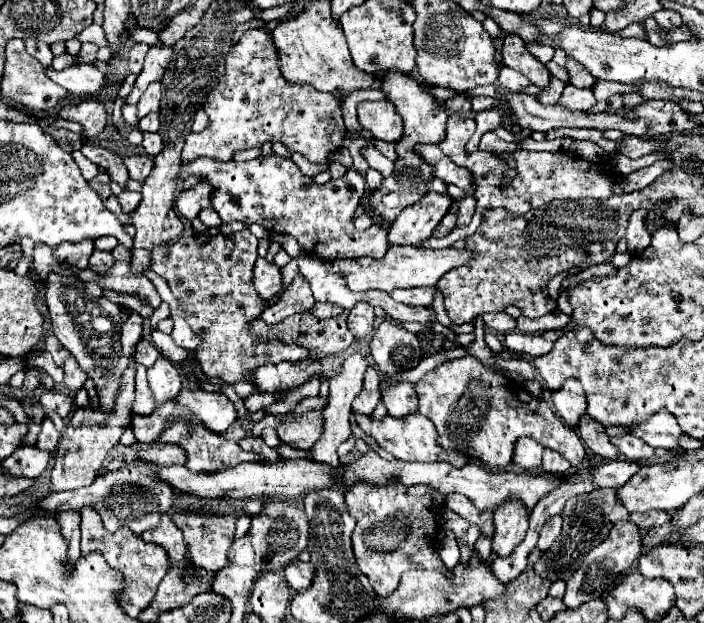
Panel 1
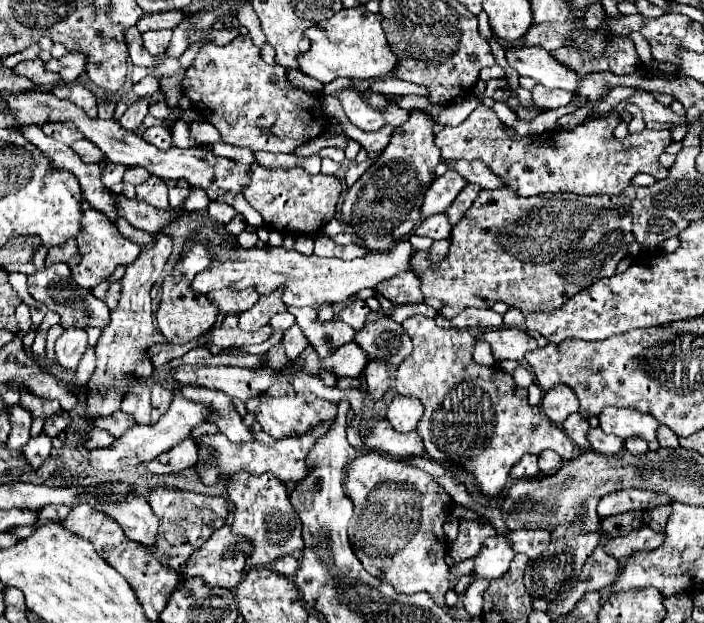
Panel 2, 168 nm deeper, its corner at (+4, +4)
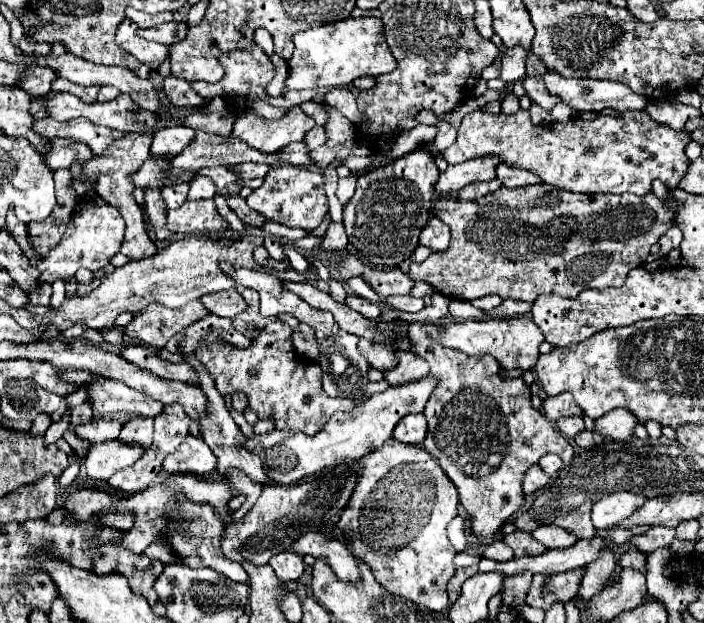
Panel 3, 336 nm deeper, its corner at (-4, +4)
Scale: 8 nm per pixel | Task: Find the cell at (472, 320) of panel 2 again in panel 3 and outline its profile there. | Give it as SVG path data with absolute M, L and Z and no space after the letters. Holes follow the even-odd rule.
M452 300L450 302L450 314L454 316L456 322L464 322L468 318L486 318L488 314L480 308L474 308L470 302L464 300Z

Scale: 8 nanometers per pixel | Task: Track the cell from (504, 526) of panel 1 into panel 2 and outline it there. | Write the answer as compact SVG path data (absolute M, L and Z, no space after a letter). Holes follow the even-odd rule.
M496 534L488 538L482 546L482 550L474 556L474 578L486 578L486 580L496 580L502 578L512 562L514 554L512 548L508 546L508 536L506 534Z

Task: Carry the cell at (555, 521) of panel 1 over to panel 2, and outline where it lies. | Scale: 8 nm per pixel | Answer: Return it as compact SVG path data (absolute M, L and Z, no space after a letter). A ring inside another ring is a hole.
M516 530L508 532L510 546L516 554L526 554L528 558L538 558L550 544L548 530Z

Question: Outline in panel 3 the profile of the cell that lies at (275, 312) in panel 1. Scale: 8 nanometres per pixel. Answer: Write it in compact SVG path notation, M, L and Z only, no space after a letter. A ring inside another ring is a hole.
M238 288L238 292L244 296L244 300L248 302L248 310L244 310L242 314L238 314L232 322L234 322L234 328L238 332L242 332L244 336L248 338L256 338L260 330L264 330L264 326L268 326L270 322L274 322L276 318L264 318L260 312L258 312L258 294L254 290L248 290L248 288Z

